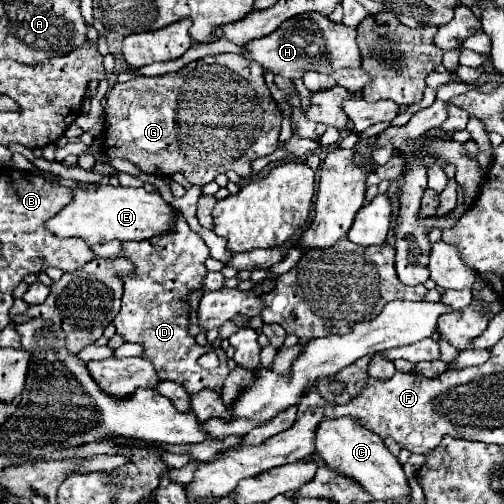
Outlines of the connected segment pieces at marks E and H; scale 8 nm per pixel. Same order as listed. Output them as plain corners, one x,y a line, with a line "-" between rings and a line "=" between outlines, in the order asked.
78,182
72,188
72,202
66,204
54,218
46,220
46,228
60,238
82,238
88,246
104,244
110,240
146,240
160,232
172,230
174,226
174,208
162,200
158,192
146,192
144,188
124,188
124,186
110,186
110,184
84,184
=
304,12
286,20
278,30
272,34
252,40
246,44
248,60
260,62
262,68
272,70
274,74
282,74
284,78
296,80
302,78
304,72
316,70
322,74
330,74
336,68
356,68
360,66
360,50
356,44
356,28
336,24
322,16
320,12

